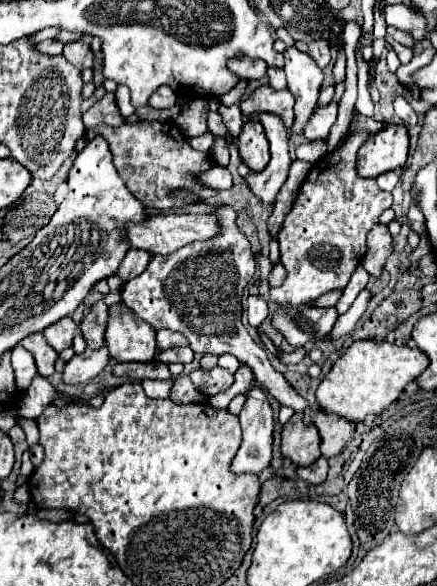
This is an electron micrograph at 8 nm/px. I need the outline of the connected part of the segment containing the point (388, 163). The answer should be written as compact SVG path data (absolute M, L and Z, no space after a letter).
M386 125L370 135L358 149L358 175L378 177L386 171L400 169L408 157L408 133L404 125Z

